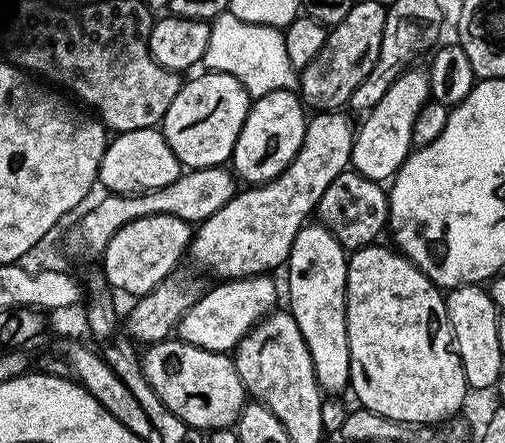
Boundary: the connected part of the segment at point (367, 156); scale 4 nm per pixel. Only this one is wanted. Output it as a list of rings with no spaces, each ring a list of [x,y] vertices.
[[[415,65],[407,69],[363,118],[366,120],[357,124],[354,132],[350,167],[377,183],[385,184],[393,180],[395,173],[404,165],[412,150],[412,125],[416,125],[420,109],[431,102],[430,72],[423,68],[421,71],[420,68]]]

